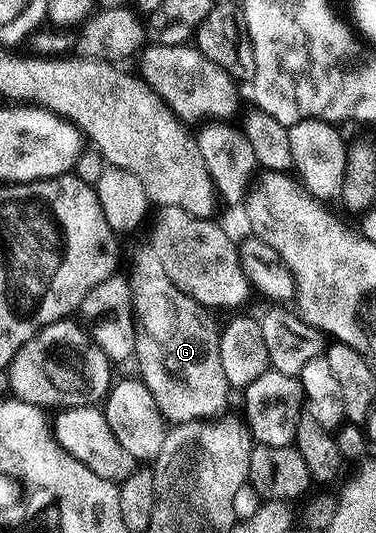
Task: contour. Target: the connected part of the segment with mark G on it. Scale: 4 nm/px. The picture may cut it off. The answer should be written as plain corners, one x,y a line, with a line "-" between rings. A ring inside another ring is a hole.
171,287
164,289
140,289
132,291
132,314
136,320
136,352
134,362
140,368
139,380
154,395
158,411
162,411
165,422
172,425
188,424
191,421
209,421
219,418
228,405
230,387
222,372
222,358
218,355
220,329
218,321
204,305
200,305
190,295

